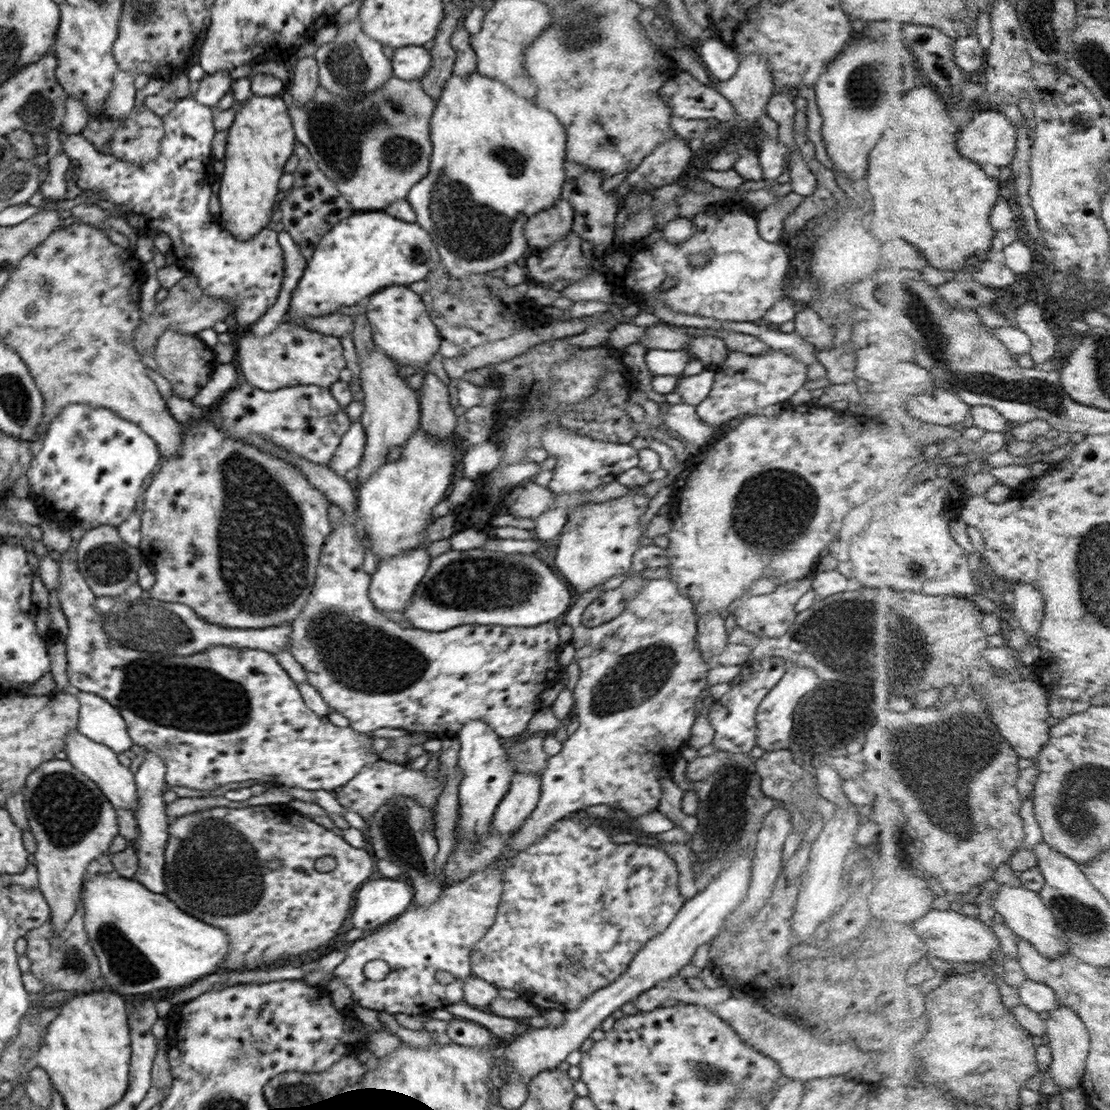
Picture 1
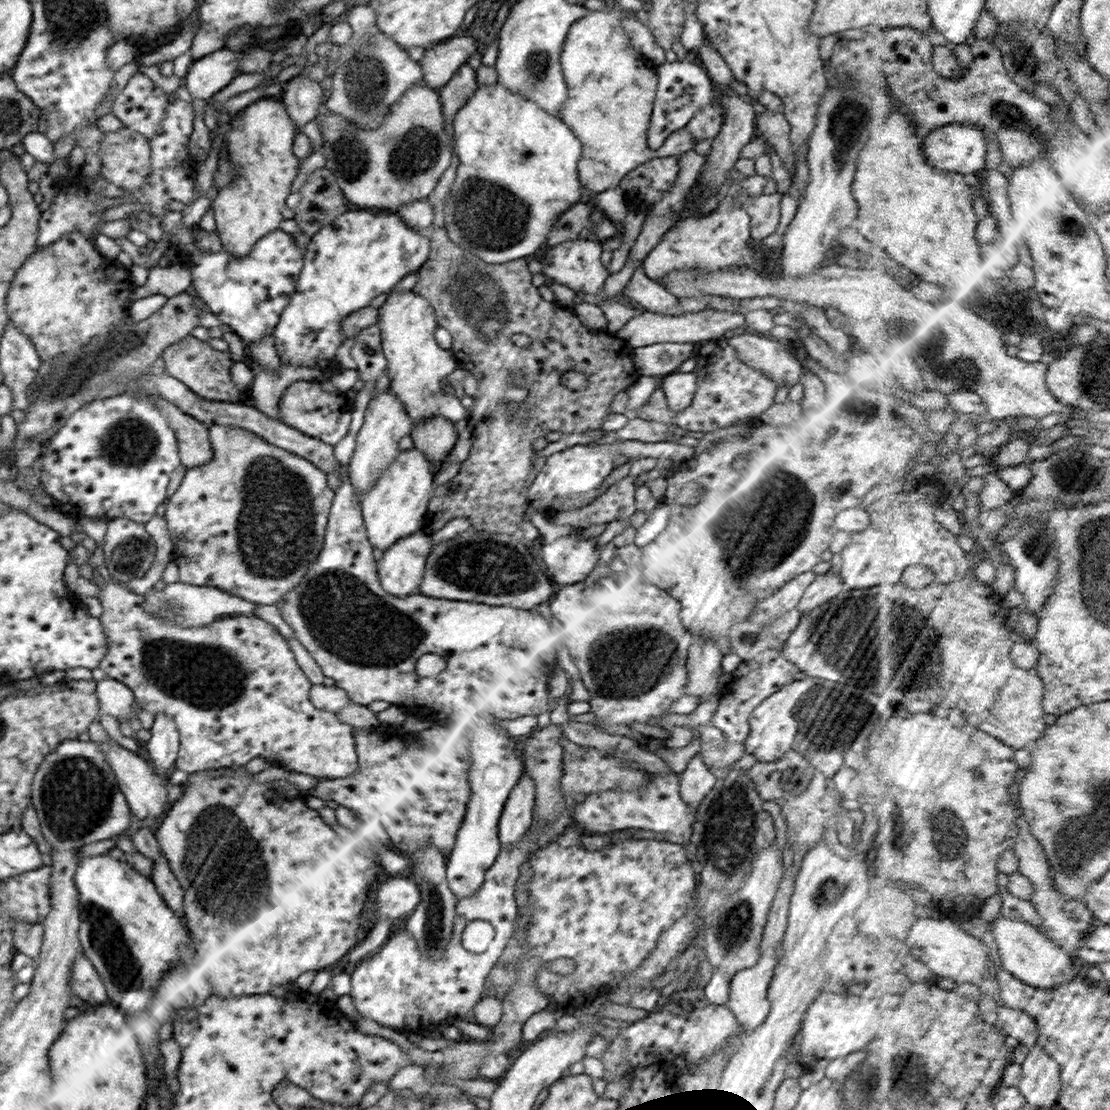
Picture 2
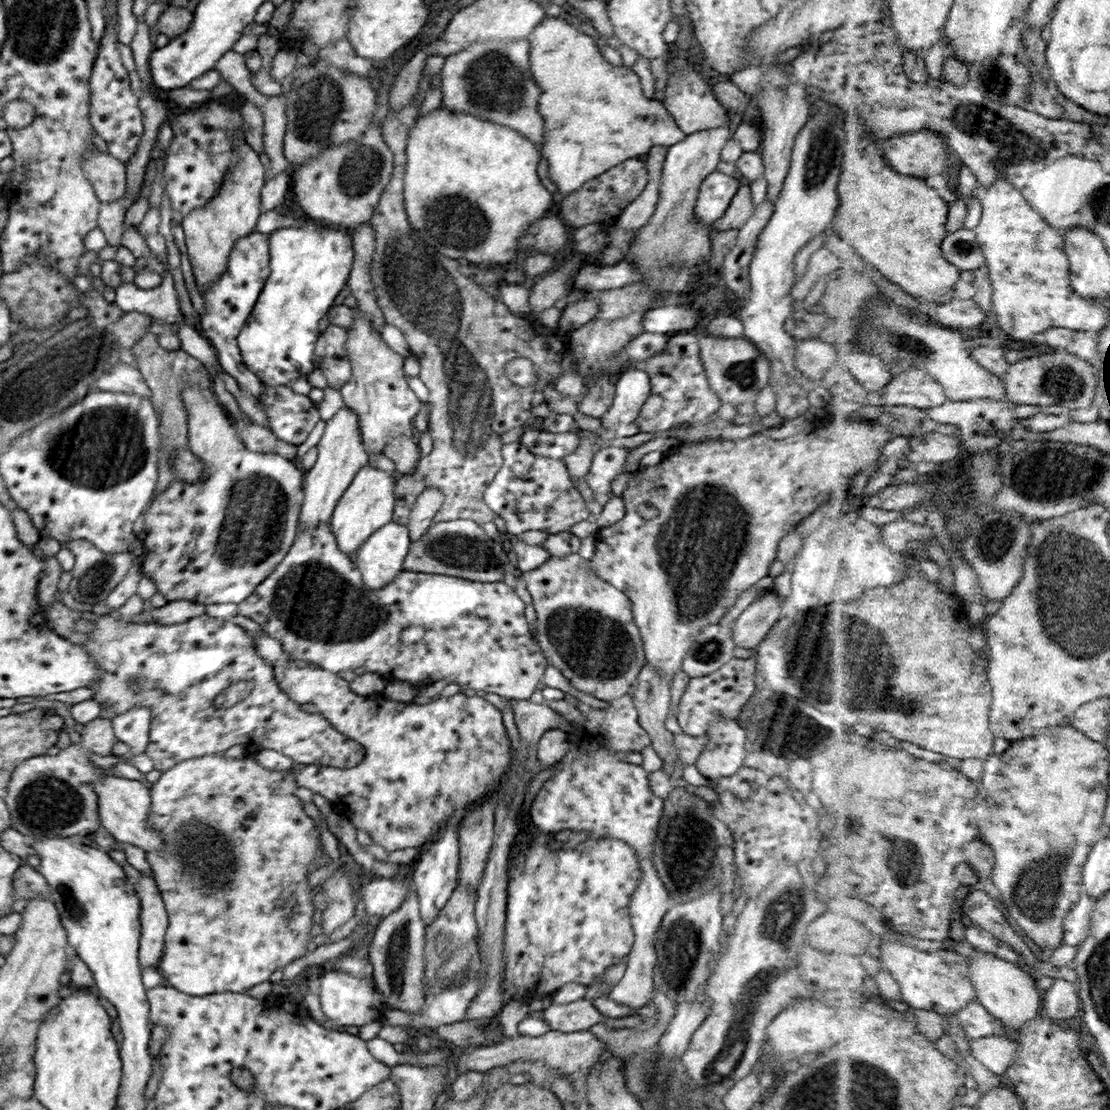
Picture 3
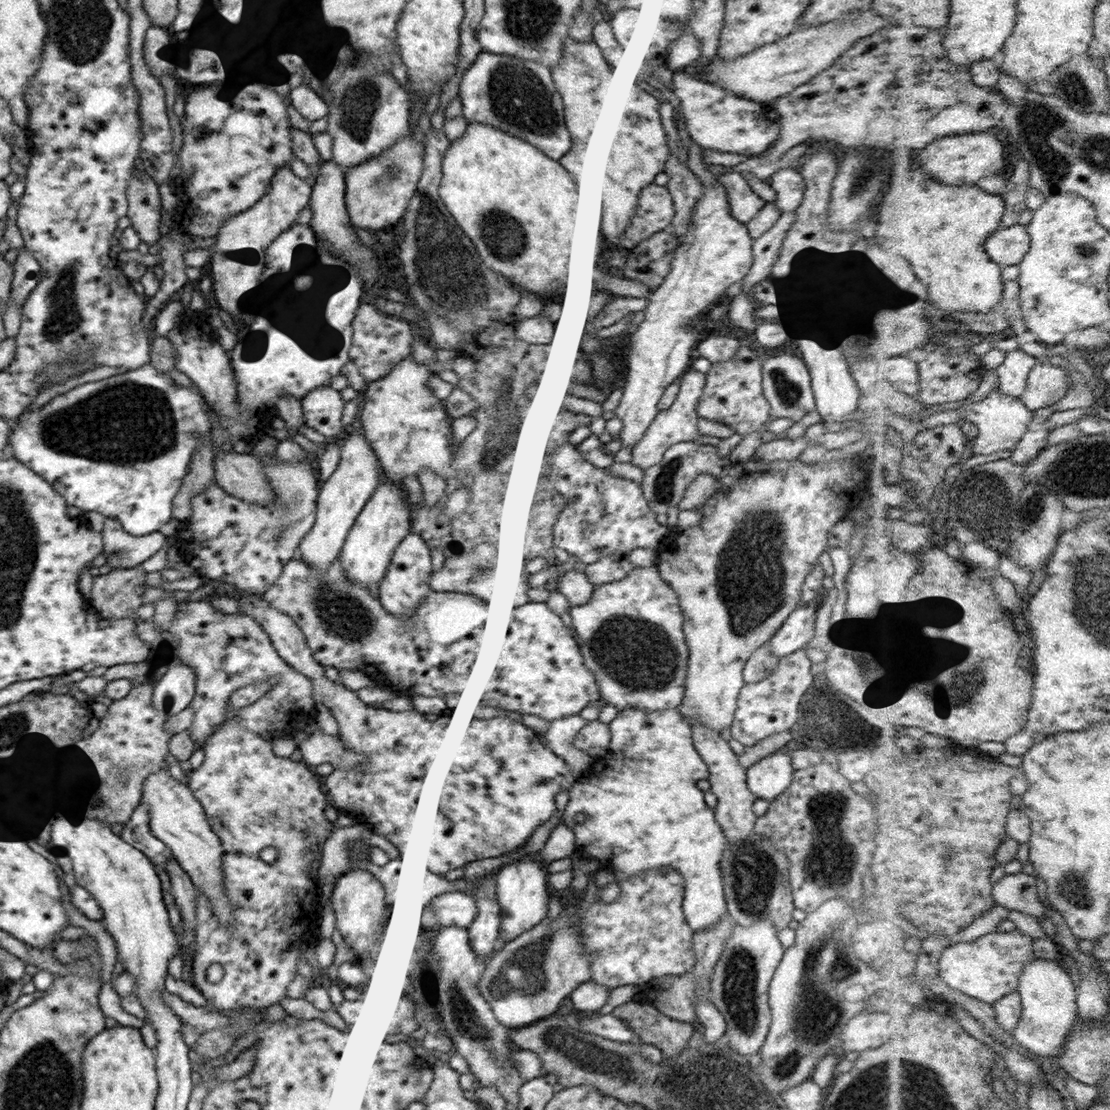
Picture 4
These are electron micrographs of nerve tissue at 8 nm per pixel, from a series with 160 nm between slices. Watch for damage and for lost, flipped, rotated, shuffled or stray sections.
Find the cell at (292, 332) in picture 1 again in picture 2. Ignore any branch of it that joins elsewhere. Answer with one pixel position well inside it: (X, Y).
(267, 389)

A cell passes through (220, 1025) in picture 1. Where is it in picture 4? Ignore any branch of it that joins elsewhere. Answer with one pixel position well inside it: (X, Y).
(307, 1076)

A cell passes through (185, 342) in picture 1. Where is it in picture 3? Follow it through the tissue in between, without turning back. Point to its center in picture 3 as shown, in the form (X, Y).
(167, 374)

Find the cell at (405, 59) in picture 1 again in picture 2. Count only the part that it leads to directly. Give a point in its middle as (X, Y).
(441, 62)

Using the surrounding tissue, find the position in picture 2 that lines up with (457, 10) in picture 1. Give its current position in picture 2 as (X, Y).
(477, 1)

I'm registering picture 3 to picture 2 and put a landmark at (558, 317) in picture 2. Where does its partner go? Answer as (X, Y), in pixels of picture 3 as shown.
(512, 316)

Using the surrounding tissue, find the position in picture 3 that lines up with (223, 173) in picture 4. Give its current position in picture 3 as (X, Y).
(196, 184)

